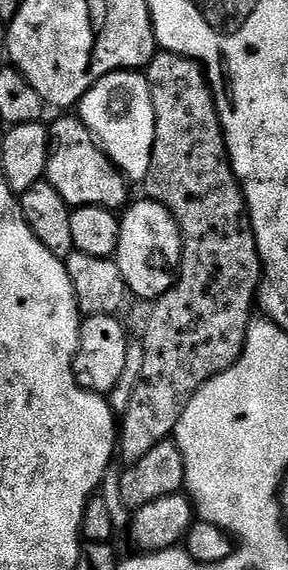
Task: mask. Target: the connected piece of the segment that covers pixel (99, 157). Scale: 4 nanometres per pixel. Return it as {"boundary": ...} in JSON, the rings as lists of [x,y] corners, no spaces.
{"boundary":[[[65,113],[49,127],[49,160],[45,170],[45,179],[63,197],[63,201],[74,207],[106,207],[117,213],[130,202],[130,184],[118,171],[104,151],[97,146],[80,118]]]}

